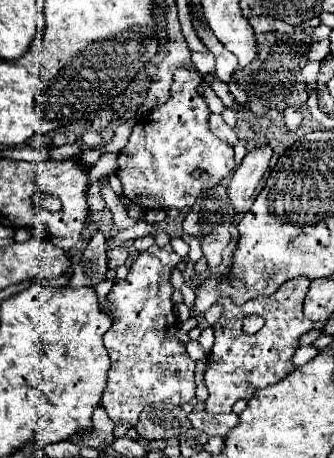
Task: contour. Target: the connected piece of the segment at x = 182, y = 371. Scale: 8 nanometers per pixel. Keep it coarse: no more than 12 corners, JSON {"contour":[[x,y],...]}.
{"contour":[[138,254],[102,310],[112,366],[100,406],[134,428],[148,404],[194,398],[170,276]]}

